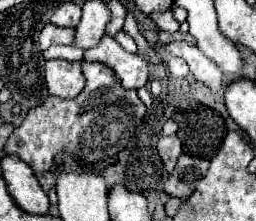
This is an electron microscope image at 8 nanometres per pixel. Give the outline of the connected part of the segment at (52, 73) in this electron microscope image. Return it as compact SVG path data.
M46 61L44 79L50 95L60 99L74 99L84 89L84 73L80 63L70 61Z

